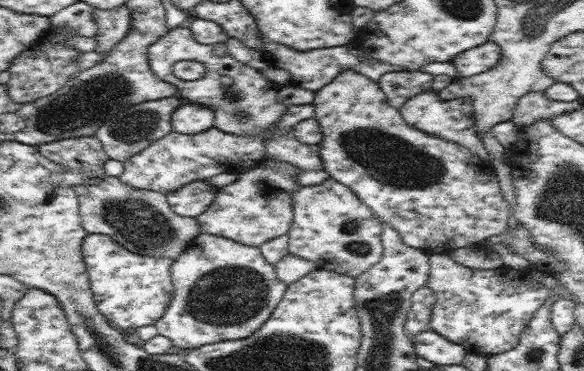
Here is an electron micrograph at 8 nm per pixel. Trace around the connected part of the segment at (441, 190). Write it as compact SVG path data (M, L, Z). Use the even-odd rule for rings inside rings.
M347 69L339 73L330 84L324 85L322 89L315 92L312 104L315 107L315 118L318 120L321 132L324 134L323 140L318 147L325 171L328 172L330 178L347 185L356 193L362 204L368 205L368 209L380 219L380 222L390 224L392 229L396 229L396 233L400 235L400 241L404 245L424 250L430 256L432 254L449 254L452 250L458 248L483 243L490 237L501 238L506 233L506 225L512 220L512 210L510 205L504 201L504 194L500 189L497 175L492 168L488 167L488 164L477 155L475 156L467 147L458 145L453 141L446 141L443 137L434 137L423 129L416 129L408 125L399 110L388 103L387 97L378 82L362 76L361 73L355 72L353 69Z

